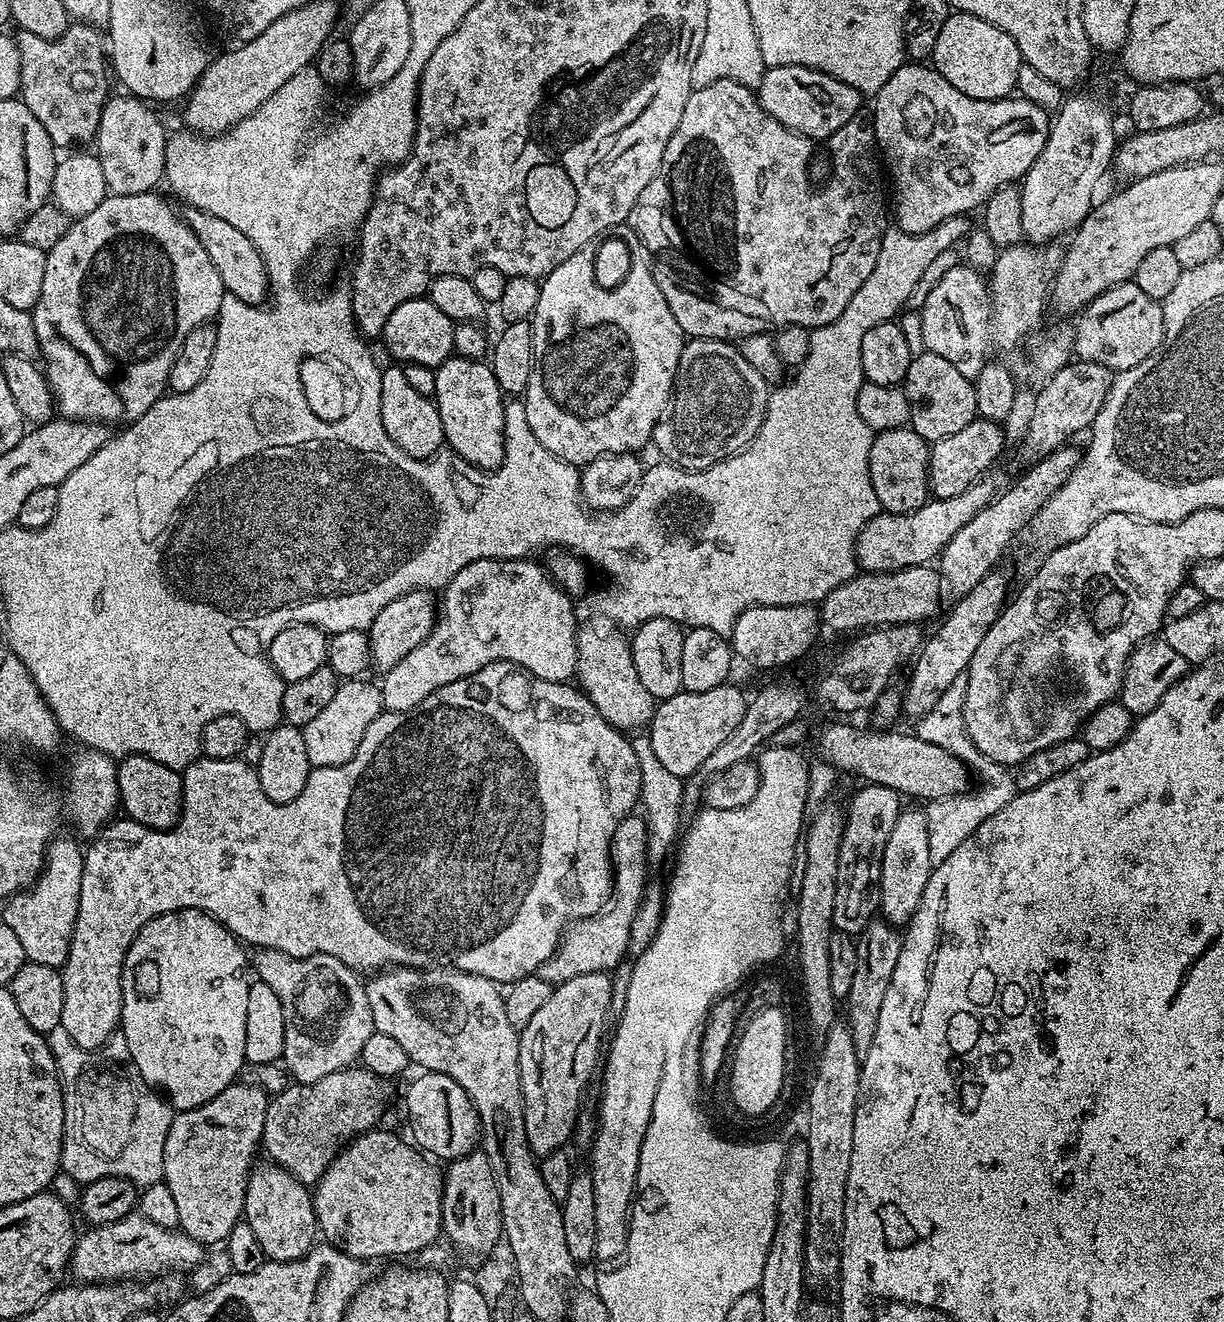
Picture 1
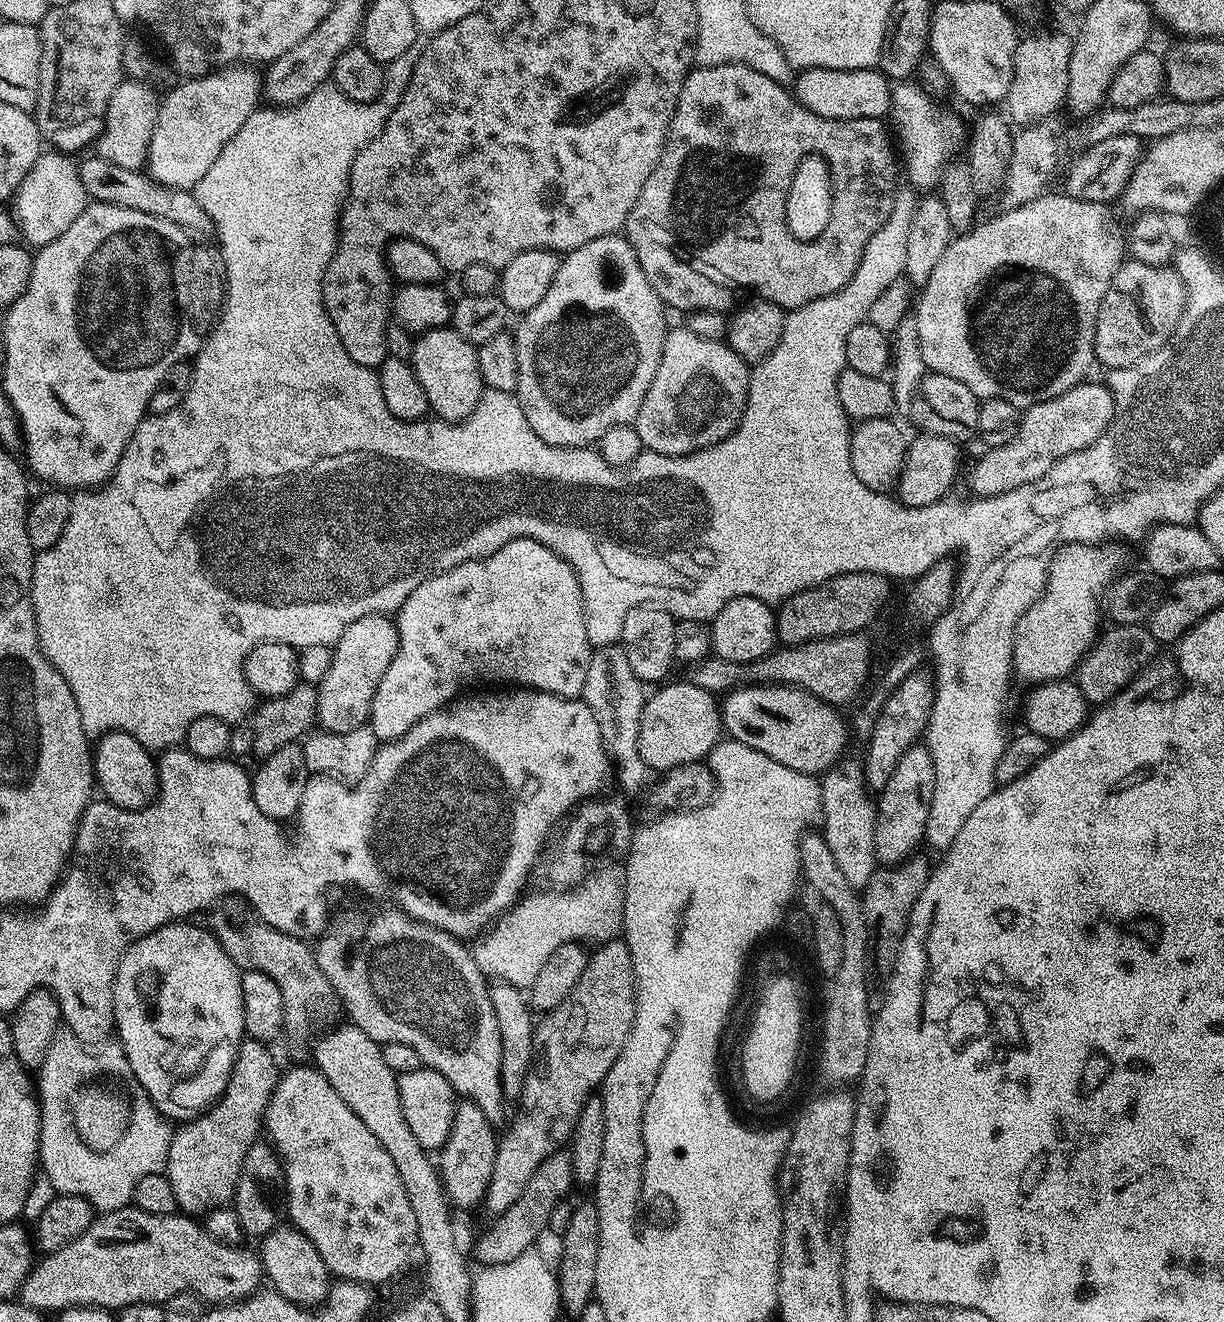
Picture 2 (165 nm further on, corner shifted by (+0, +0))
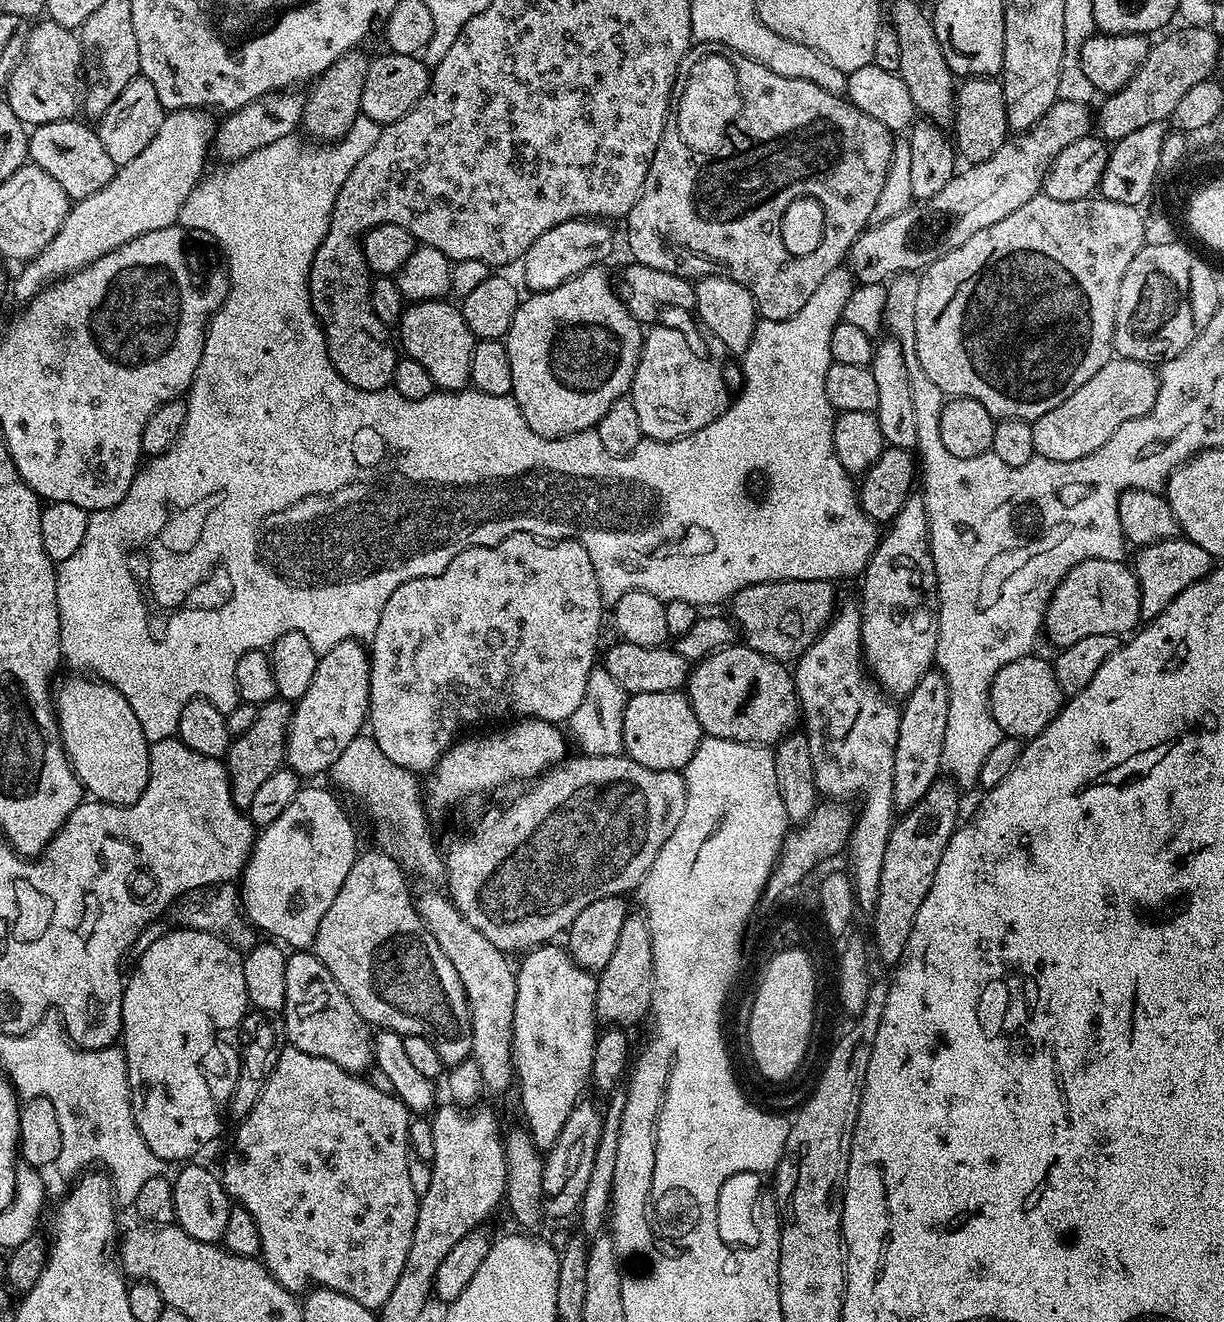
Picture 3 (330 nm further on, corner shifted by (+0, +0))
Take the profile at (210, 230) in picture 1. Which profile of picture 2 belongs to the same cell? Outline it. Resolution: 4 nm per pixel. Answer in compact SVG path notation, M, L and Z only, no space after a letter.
M92 154L89 160L81 159L78 167L84 193L95 203L142 210L142 214L154 214L154 218L166 218L166 222L179 224L181 228L191 230L193 233L213 231L212 220L206 214L206 210L198 206L195 191L187 188L167 188L152 179L147 171L126 170L126 166L114 166L114 162L106 162L106 158L102 158L99 154Z

